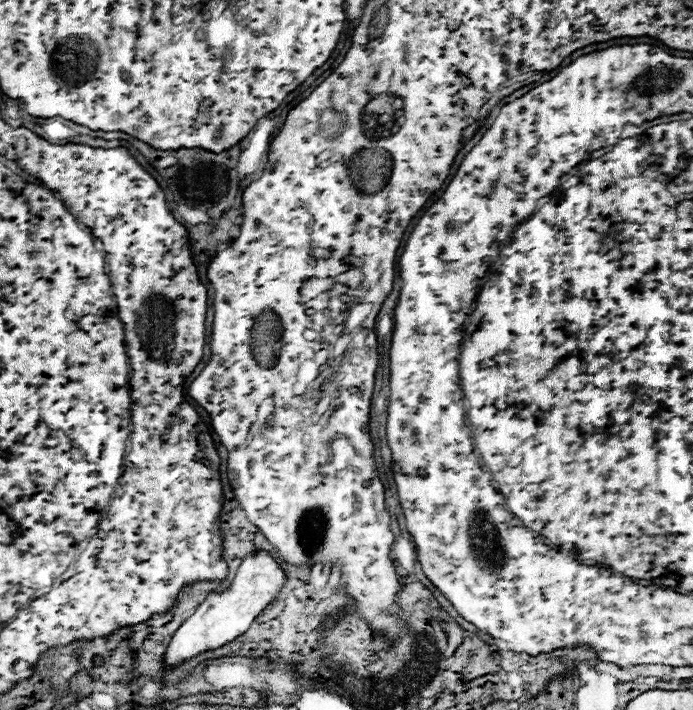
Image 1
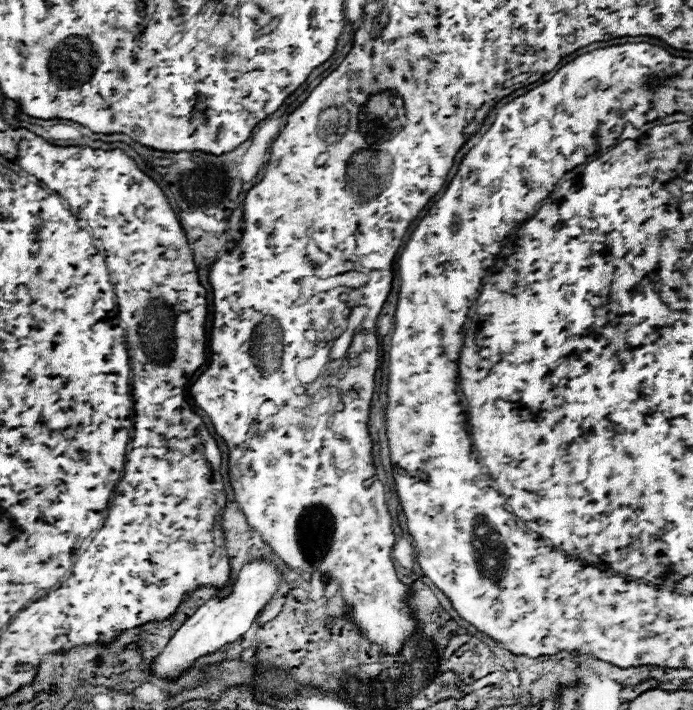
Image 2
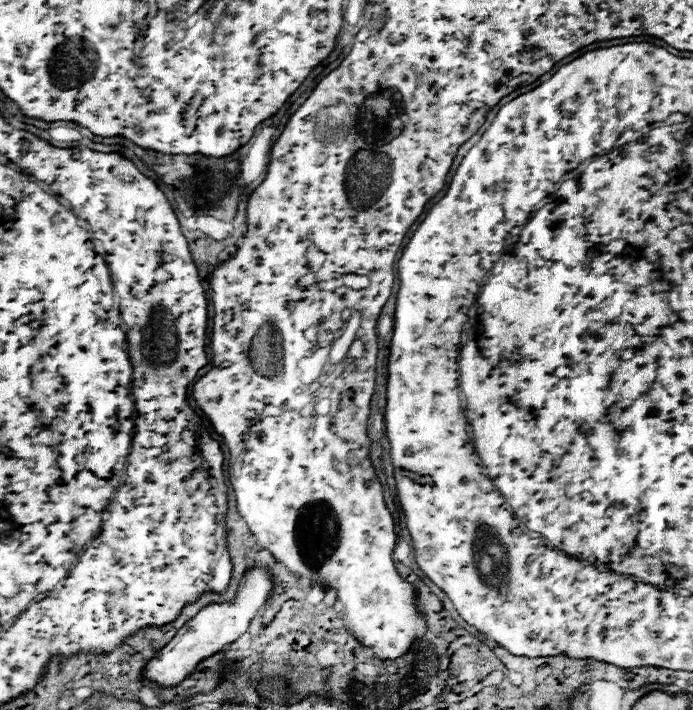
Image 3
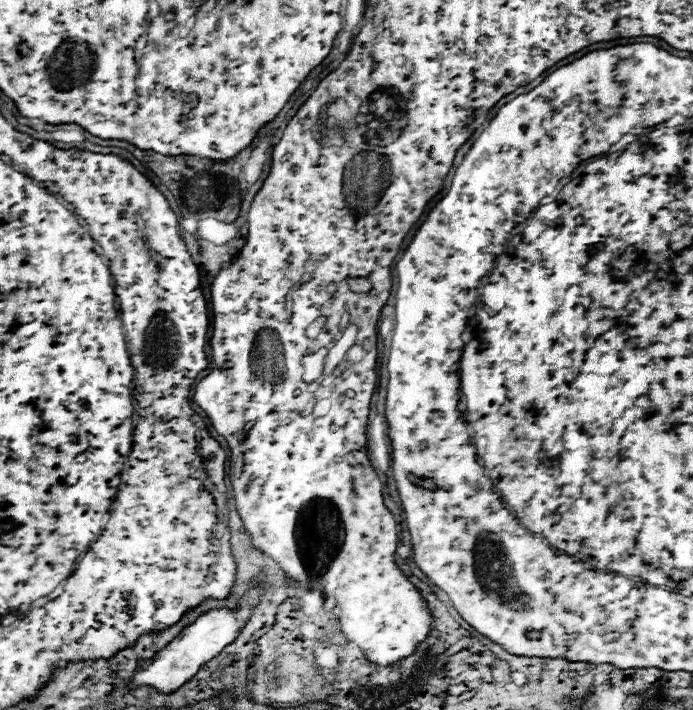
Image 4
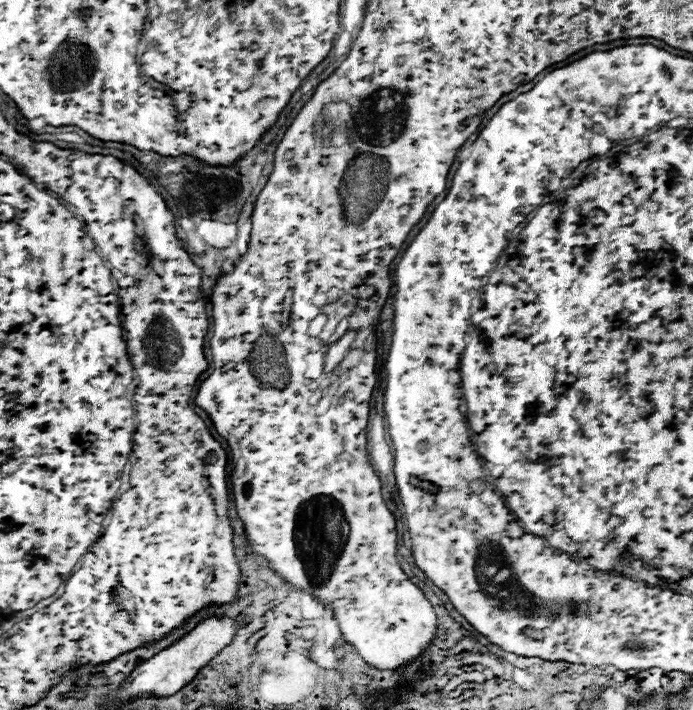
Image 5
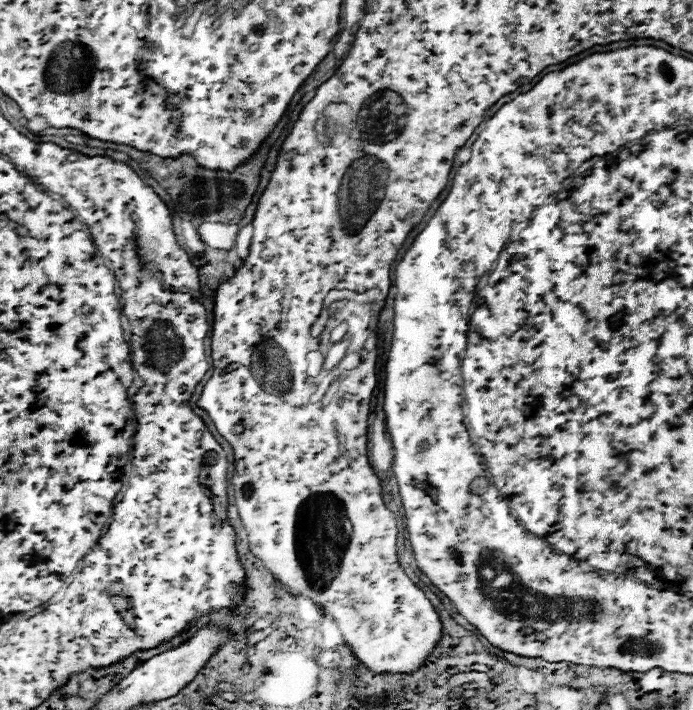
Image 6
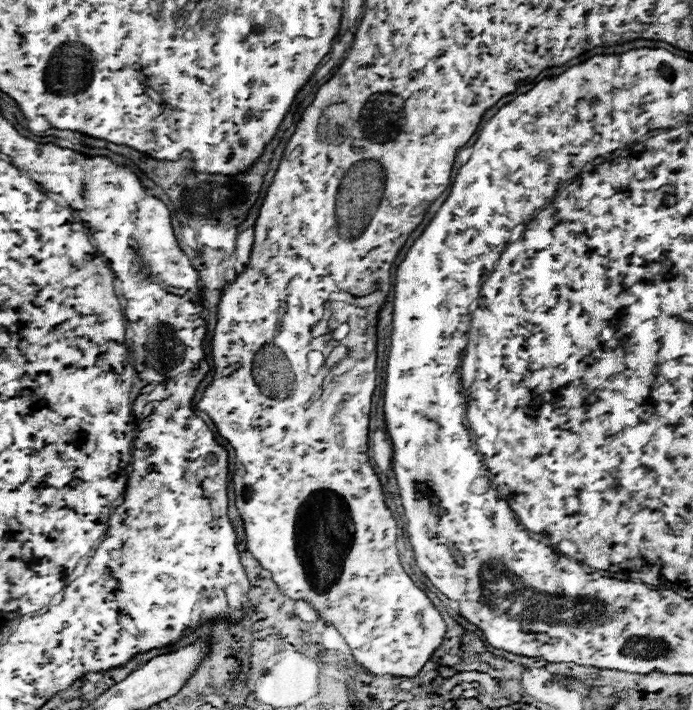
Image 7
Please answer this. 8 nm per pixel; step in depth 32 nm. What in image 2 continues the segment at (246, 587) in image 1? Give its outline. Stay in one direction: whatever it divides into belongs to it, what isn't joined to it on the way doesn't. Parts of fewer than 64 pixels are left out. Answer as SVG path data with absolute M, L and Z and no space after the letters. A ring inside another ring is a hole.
M248 562L236 584L232 596L224 600L208 600L204 606L198 608L194 616L190 616L182 628L172 636L168 646L160 652L160 656L152 664L152 672L156 678L162 680L176 680L182 676L184 670L188 670L200 656L212 654L220 650L222 646L238 640L252 624L252 620L258 616L258 612L268 604L268 600L276 594L280 584L280 574L276 572L276 566L270 562Z

